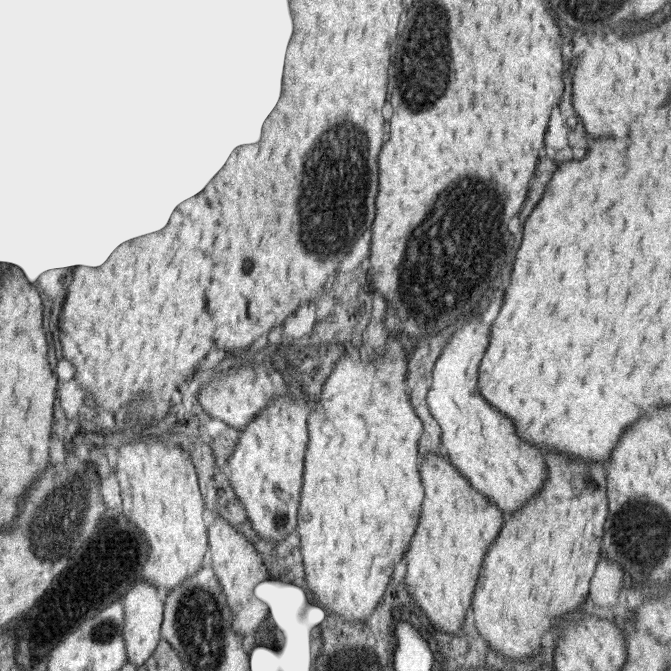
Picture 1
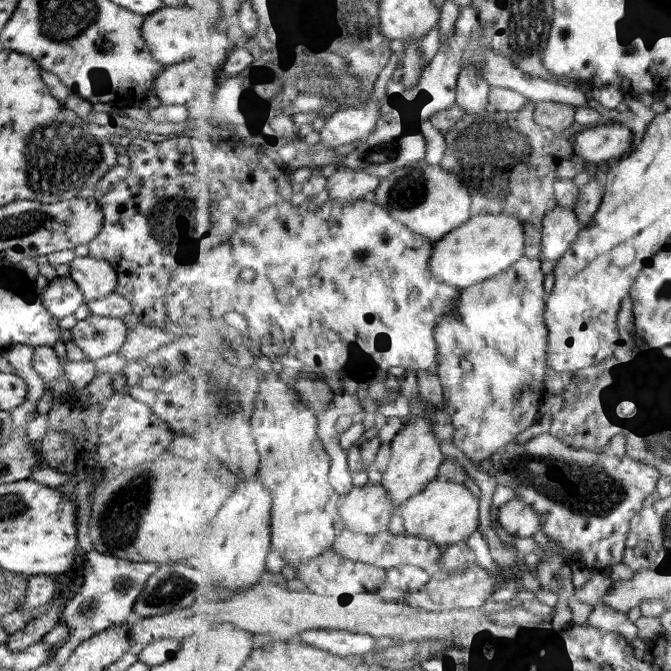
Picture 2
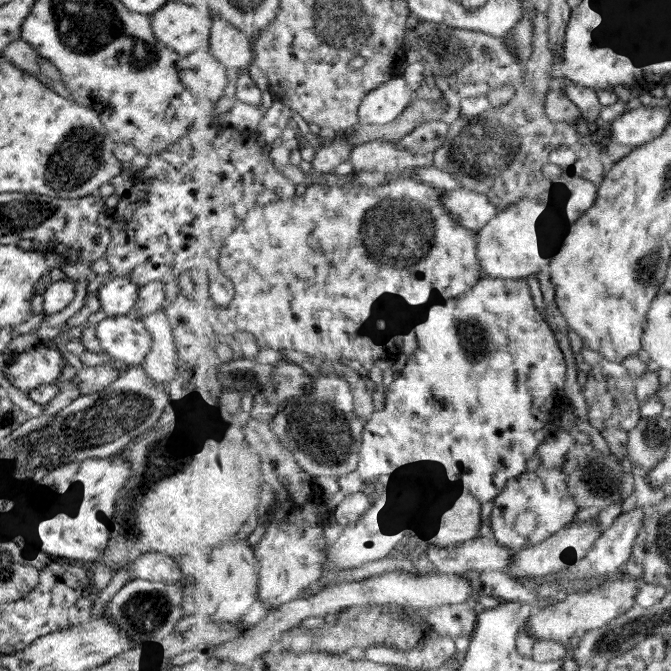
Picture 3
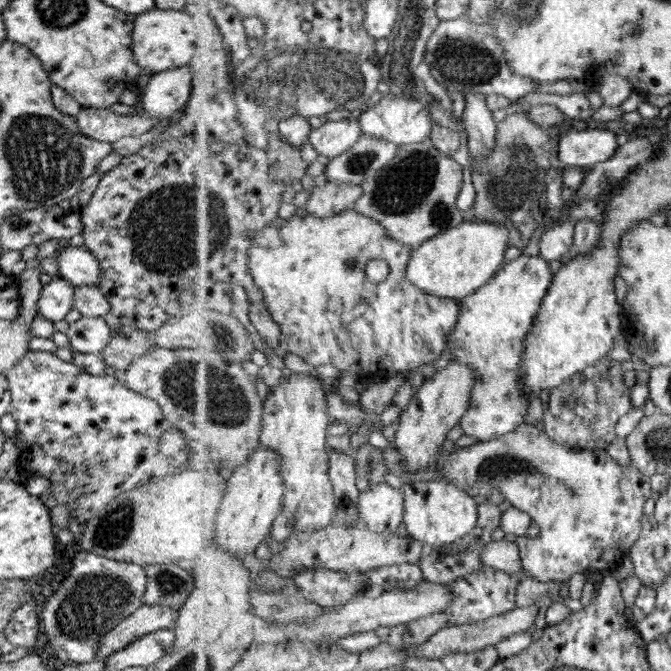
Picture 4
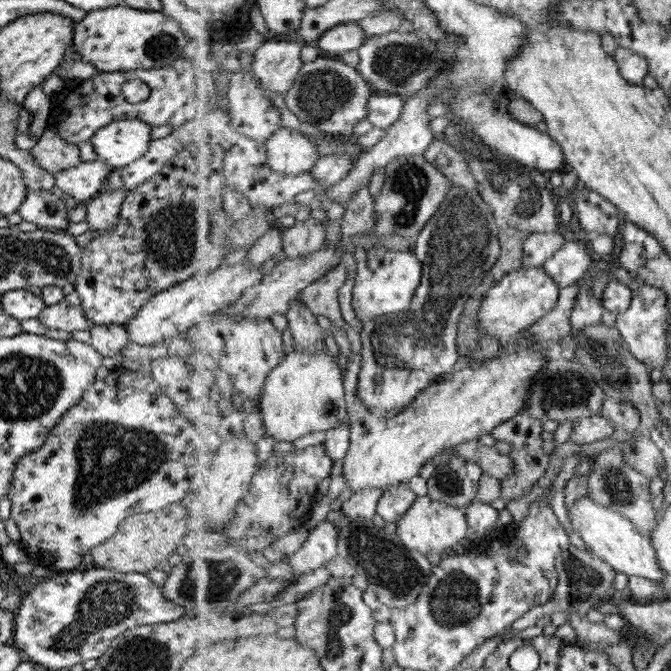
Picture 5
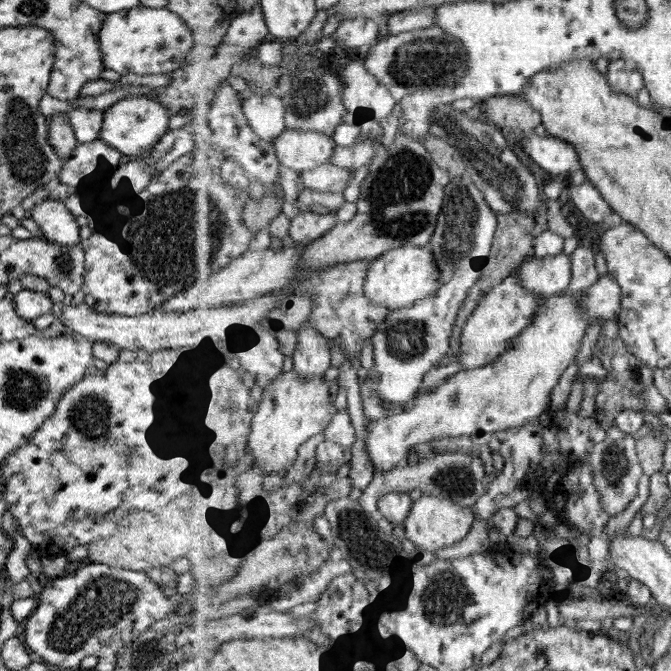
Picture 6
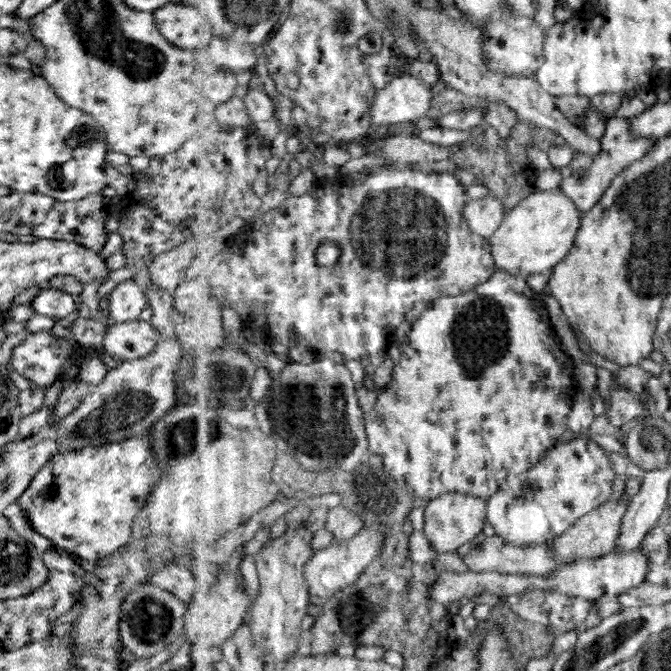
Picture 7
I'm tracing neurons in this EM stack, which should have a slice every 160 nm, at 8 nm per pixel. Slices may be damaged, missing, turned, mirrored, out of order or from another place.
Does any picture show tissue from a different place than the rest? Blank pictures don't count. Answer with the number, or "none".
1

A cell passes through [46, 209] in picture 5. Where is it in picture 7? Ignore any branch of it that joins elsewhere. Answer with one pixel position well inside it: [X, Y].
[126, 301]

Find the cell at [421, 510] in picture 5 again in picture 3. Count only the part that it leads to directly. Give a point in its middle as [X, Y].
[455, 517]

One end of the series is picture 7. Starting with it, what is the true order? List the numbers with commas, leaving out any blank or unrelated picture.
7, 3, 2, 4, 6, 5

